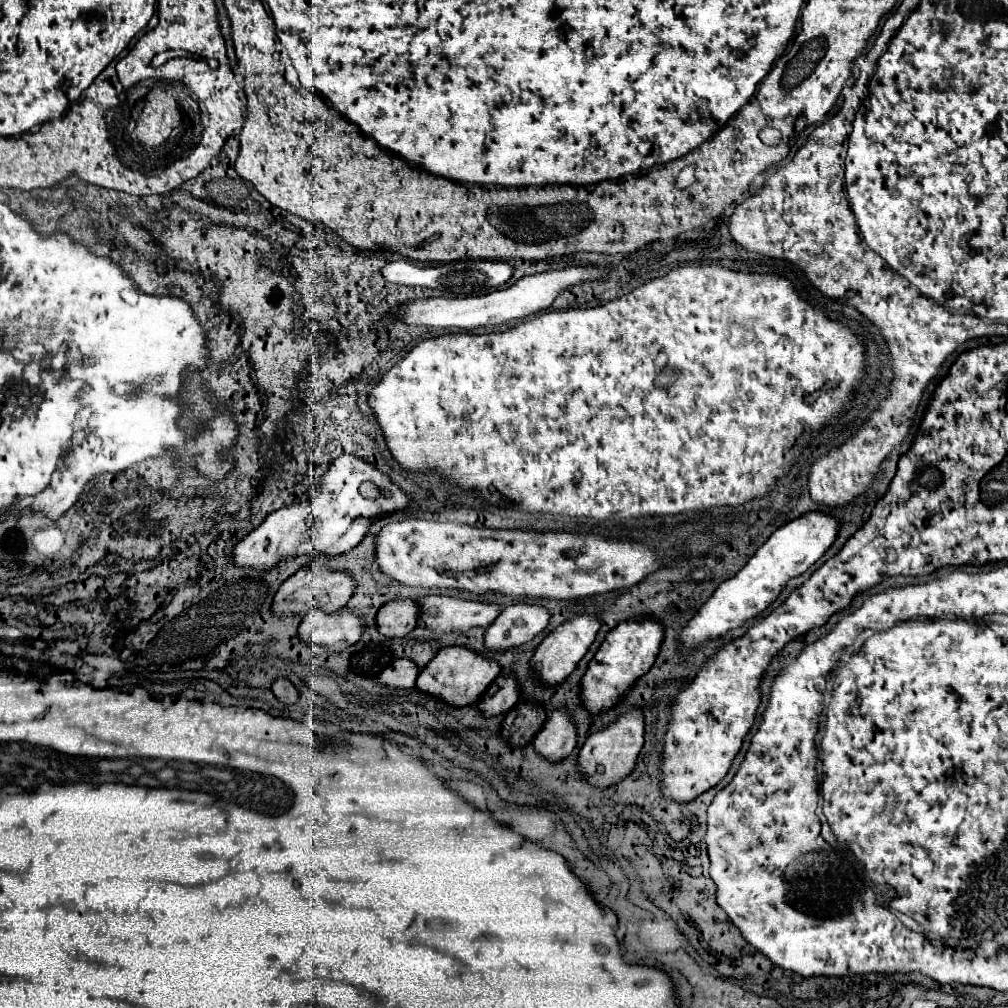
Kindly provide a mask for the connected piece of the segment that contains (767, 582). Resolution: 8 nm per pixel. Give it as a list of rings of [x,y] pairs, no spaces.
[[[809,511],[779,527],[735,577],[723,581],[717,587],[713,597],[701,607],[701,611],[695,613],[695,617],[691,619],[687,629],[683,629],[679,639],[685,643],[687,649],[693,649],[701,641],[719,637],[765,611],[791,577],[805,573],[833,545],[839,529],[841,521],[825,511]]]

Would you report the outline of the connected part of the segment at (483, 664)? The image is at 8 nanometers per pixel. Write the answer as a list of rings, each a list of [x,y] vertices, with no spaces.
[[[447,645],[447,647],[441,647],[441,651],[427,663],[425,669],[421,669],[415,687],[455,707],[463,707],[479,701],[479,697],[485,693],[485,689],[493,683],[493,679],[499,673],[501,673],[501,665],[495,659],[485,657],[483,653],[477,653],[465,645]]]

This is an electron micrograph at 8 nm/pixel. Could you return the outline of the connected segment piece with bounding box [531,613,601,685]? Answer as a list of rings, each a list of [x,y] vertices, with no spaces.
[[[583,613],[583,615],[575,615],[575,617],[567,619],[565,623],[555,627],[551,633],[547,633],[547,637],[541,641],[541,645],[537,647],[533,661],[531,661],[531,665],[539,671],[541,681],[545,681],[547,685],[557,685],[557,683],[565,681],[569,677],[569,673],[577,667],[581,657],[587,653],[599,627],[601,627],[599,615]]]

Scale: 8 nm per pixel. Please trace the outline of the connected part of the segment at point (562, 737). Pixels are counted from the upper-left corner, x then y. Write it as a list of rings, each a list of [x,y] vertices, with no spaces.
[[[553,709],[533,741],[539,755],[551,761],[567,757],[577,745],[577,727],[567,709]]]

